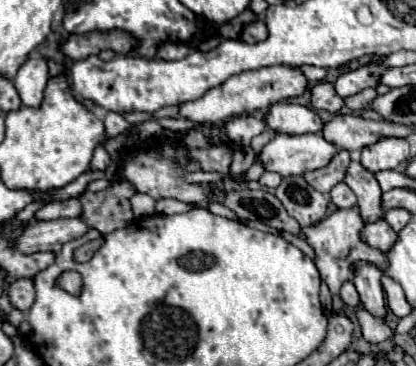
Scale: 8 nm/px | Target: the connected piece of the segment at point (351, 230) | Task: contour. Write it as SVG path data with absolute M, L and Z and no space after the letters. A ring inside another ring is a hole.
M356 207L336 209L332 215L324 217L320 223L302 227L302 235L306 243L316 253L316 267L318 267L320 279L328 285L332 295L338 295L342 283L352 277L352 273L348 273L348 265L352 265L352 261L366 259L366 261L372 261L376 267L384 265L384 253L378 249L372 249L370 245L364 245L364 241L360 241L360 229L362 229L362 217Z

